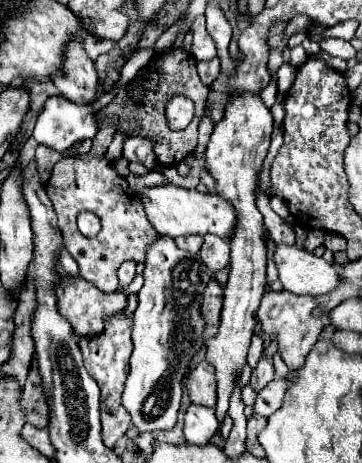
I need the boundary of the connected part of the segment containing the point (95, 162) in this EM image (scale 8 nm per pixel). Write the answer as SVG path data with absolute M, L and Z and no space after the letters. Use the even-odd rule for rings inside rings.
M97 119L99 131L93 139L91 155L81 157L65 157L53 167L51 181L47 183L49 199L53 201L55 213L59 217L59 227L63 231L65 249L71 253L71 257L79 263L79 273L83 279L93 283L103 293L113 293L119 287L117 281L117 269L123 261L145 261L145 249L151 245L159 235L153 229L153 225L147 221L147 215L143 211L141 201L135 197L131 199L125 189L129 187L127 181L115 173L111 163L103 159L101 155L113 141L113 135L117 133L117 127L113 123L103 123ZM79 211L93 211L101 219L101 231L97 237L87 239L77 229L77 213Z

